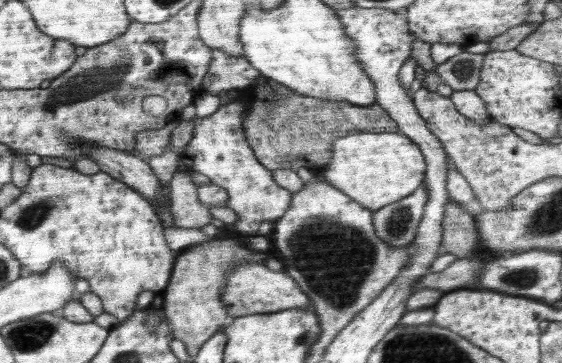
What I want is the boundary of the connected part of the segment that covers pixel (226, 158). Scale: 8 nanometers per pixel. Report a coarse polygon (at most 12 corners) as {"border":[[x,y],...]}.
{"border":[[249,102],[195,117],[182,158],[228,196],[232,232],[289,210],[243,132]]}

